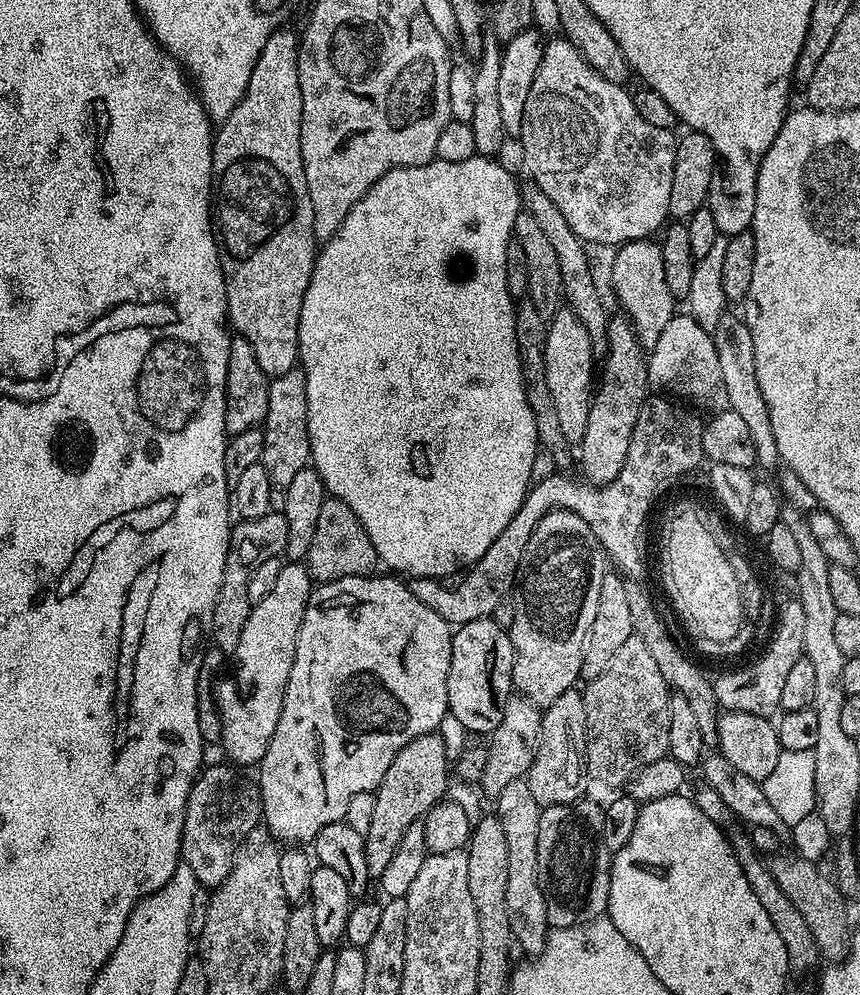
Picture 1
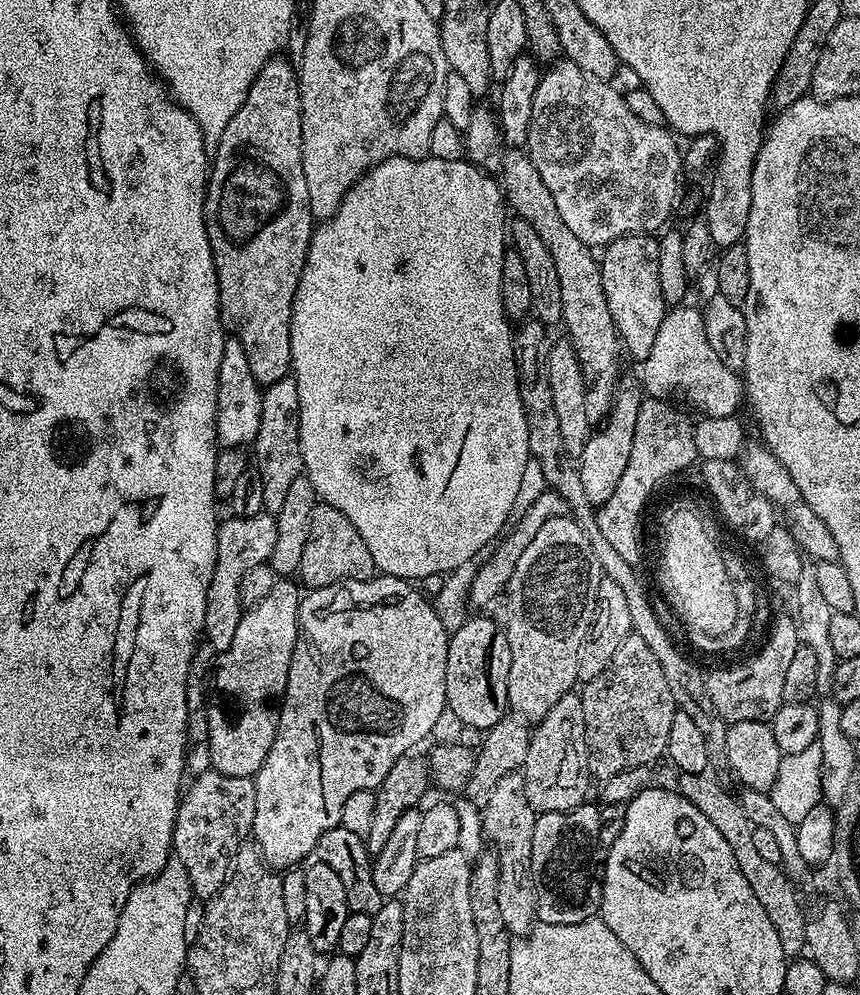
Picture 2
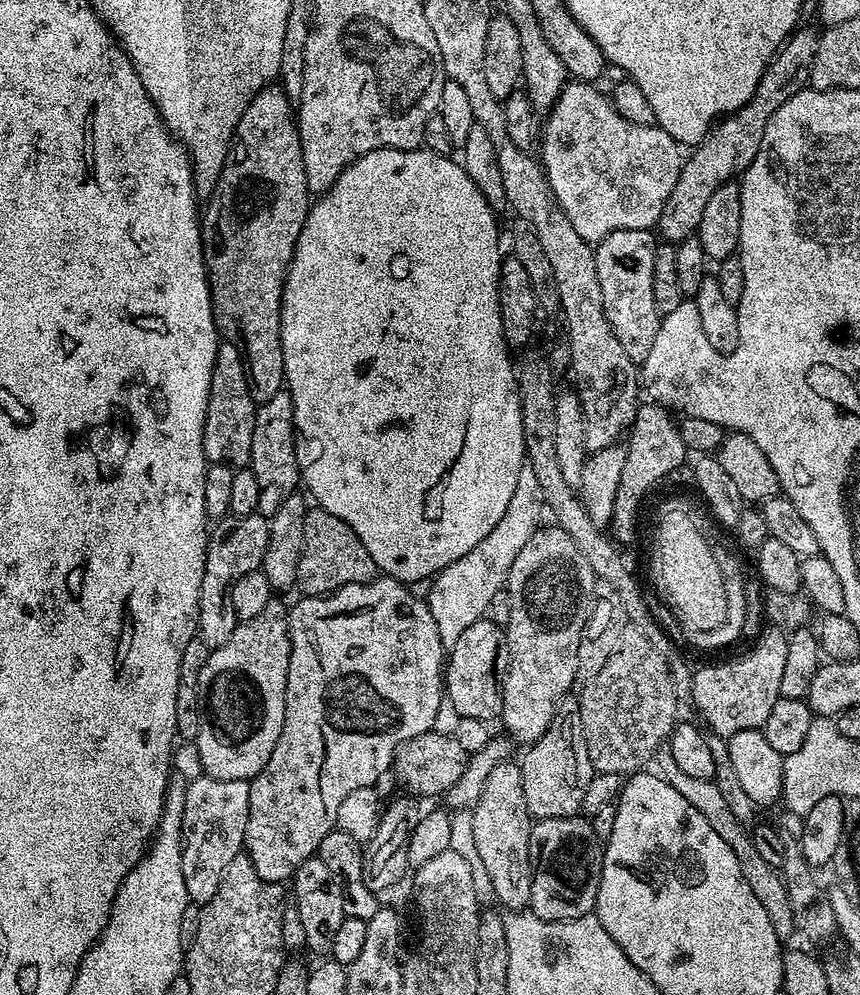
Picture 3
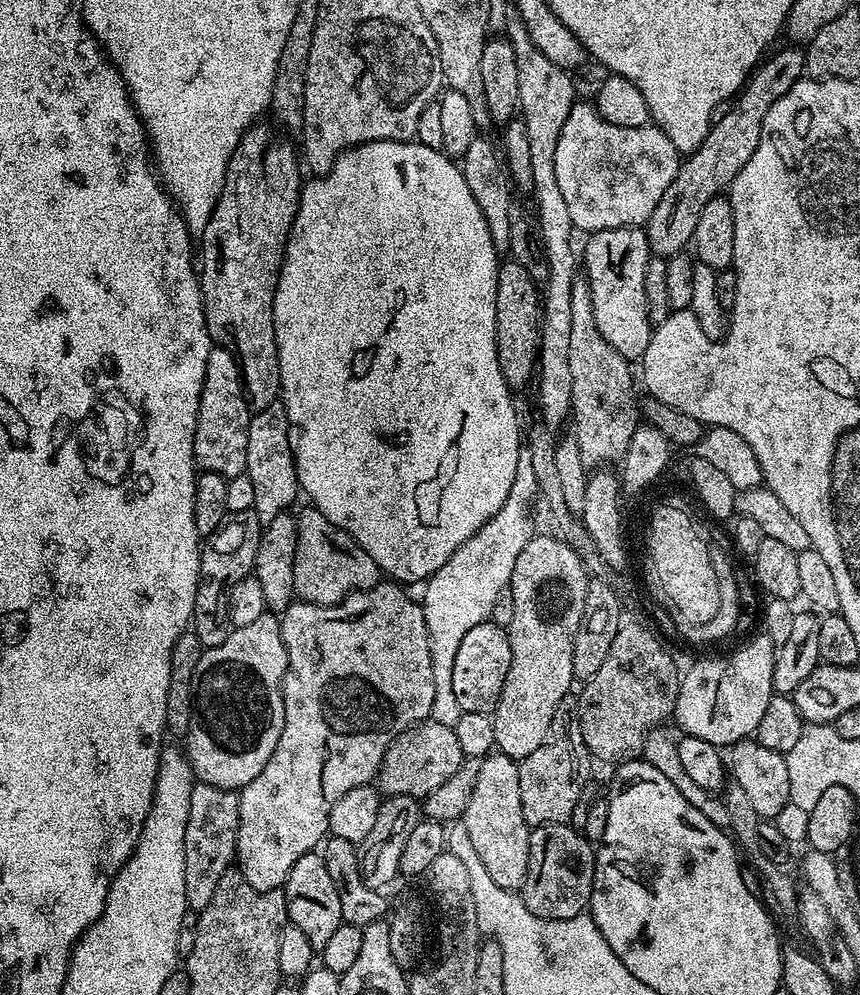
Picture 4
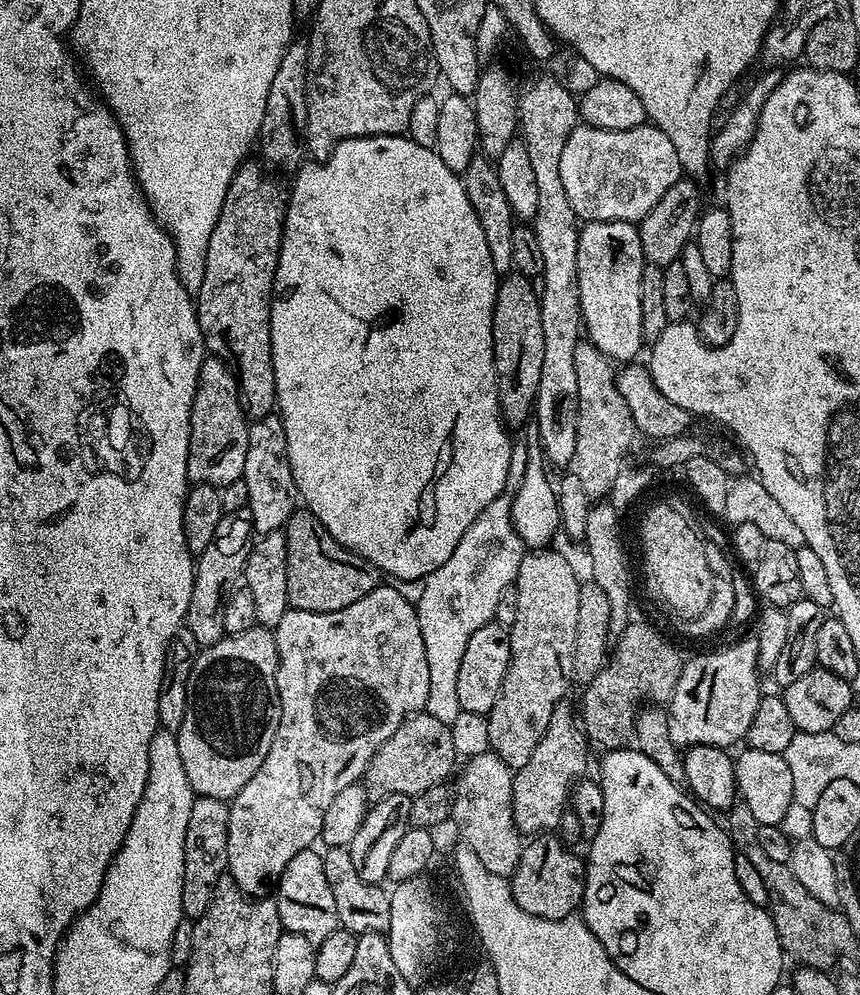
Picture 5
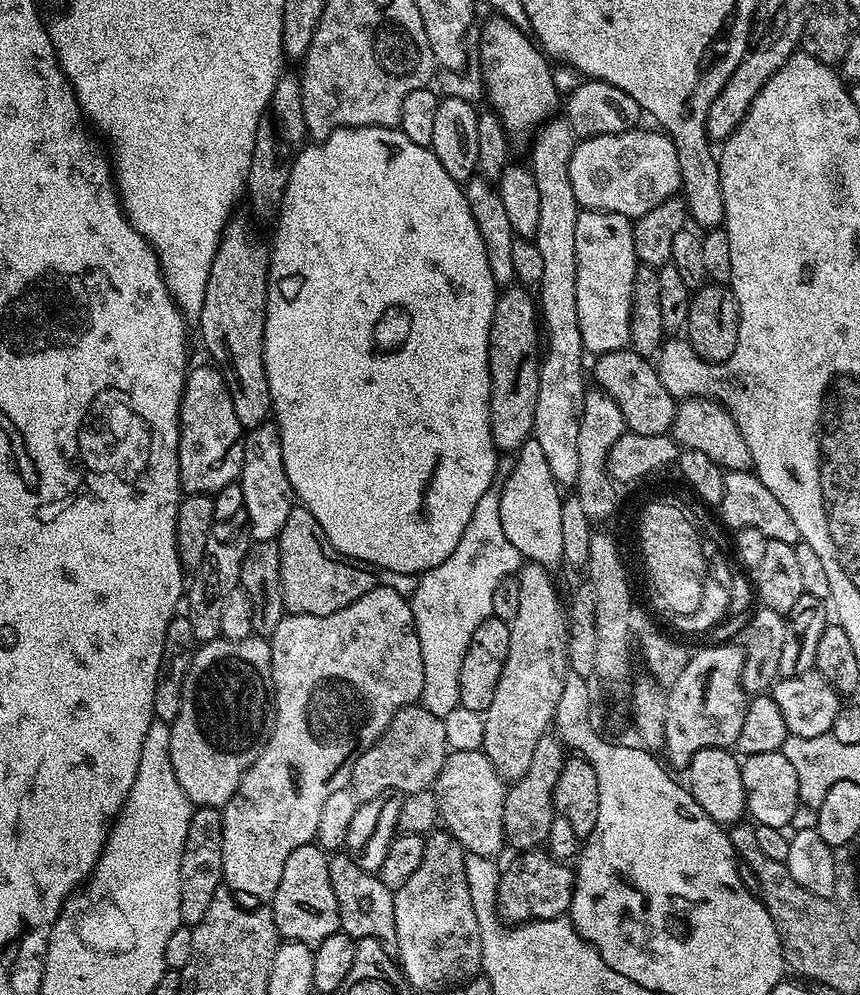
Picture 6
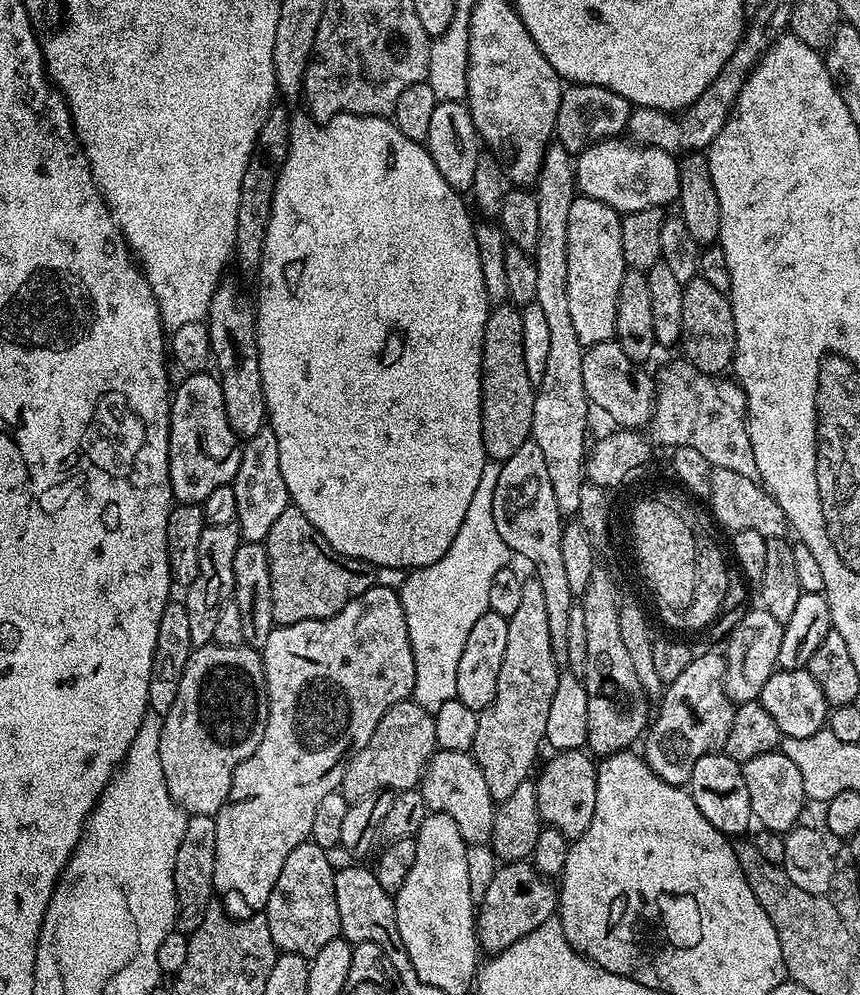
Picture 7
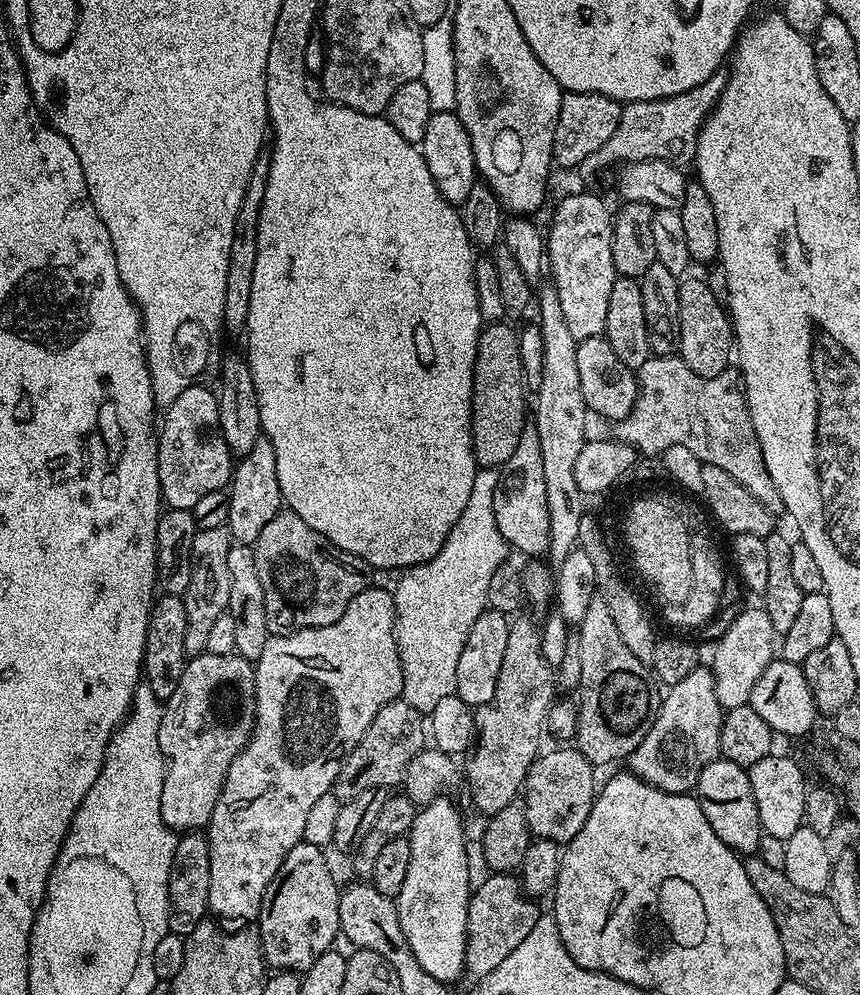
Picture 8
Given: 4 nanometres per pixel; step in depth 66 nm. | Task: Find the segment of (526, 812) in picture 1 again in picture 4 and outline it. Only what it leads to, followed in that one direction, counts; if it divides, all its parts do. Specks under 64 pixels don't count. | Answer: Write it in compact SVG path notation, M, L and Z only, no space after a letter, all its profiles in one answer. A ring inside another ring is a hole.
M500 751L480 760L478 782L474 782L474 794L466 802L462 822L470 843L478 854L478 862L486 866L486 874L506 890L516 892L523 889L526 870L530 862L530 825L522 818L522 790L518 786L520 765Z

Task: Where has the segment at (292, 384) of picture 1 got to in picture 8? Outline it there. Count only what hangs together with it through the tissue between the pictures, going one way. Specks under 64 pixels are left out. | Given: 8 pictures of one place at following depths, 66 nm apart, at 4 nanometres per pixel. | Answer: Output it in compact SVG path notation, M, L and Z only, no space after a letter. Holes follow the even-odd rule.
M261 438L254 442L250 454L239 457L232 469L230 487L227 489L230 498L230 514L228 515L228 535L237 544L253 545L262 534L262 529L274 518L274 514L282 511L284 499L278 486L278 465L274 458L274 446Z

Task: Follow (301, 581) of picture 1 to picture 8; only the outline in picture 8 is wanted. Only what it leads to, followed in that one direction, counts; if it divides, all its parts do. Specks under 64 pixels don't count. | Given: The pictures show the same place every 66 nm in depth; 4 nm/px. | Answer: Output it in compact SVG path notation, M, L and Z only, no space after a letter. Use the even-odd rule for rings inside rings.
M203 651L191 657L182 670L182 678L174 694L164 704L162 722L158 726L158 742L166 761L162 782L162 818L177 834L207 829L214 806L222 794L230 762L247 746L256 721L256 669L253 661L230 654Z

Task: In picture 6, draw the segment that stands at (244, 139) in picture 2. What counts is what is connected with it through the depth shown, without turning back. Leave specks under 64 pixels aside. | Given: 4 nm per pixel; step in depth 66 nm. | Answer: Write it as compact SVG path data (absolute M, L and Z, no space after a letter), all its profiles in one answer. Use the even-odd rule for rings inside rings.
M233 218L229 220L224 233L220 236L220 248L214 254L214 266L210 266L210 278L206 281L206 298L202 298L202 310L198 317L200 336L204 339L204 348L209 352L211 363L220 369L226 378L226 386L230 390L230 398L234 402L234 414L238 414L238 422L245 428L257 428L272 416L272 399L270 398L270 382L266 382L266 366L264 365L264 323L266 322L266 294L268 293L268 254L267 243L260 241L260 236L244 220Z

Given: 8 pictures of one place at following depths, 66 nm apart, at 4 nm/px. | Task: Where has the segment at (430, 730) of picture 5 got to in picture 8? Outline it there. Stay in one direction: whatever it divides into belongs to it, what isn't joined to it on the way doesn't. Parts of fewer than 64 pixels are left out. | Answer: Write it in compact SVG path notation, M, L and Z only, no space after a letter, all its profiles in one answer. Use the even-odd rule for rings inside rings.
M404 699L392 700L386 706L382 706L378 710L378 714L374 714L374 720L371 722L369 729L366 730L366 734L363 735L362 742L344 759L333 788L335 796L340 799L341 803L344 803L350 798L356 798L359 794L365 793L366 790L372 788L392 790L388 788L394 787L395 784L396 787L403 785L406 766L410 766L412 759L425 747L425 717L418 710L414 710L414 706L410 706Z

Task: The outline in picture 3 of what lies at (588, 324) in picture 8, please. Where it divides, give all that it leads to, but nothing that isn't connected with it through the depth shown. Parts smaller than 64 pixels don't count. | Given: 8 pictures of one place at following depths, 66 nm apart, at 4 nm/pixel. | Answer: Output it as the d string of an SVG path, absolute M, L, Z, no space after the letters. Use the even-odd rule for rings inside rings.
M647 228L614 230L594 248L606 318L626 354L635 362L643 362L650 354L661 318L654 302L654 254L658 240L652 235Z

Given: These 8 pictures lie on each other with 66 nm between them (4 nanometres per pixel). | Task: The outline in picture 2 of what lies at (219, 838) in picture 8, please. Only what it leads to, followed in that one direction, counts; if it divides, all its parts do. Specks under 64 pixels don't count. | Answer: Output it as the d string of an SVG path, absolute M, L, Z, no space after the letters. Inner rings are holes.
M377 574L371 580L343 580L330 586L311 589L301 599L298 610L298 638L296 649L290 662L290 670L286 678L286 690L282 703L278 708L278 723L274 746L270 746L270 754L266 754L266 762L257 770L254 777L254 822L252 823L251 839L260 850L264 863L273 870L287 870L307 861L315 853L318 838L326 834L326 830L340 827L342 806L346 806L346 798L358 790L375 790L390 774L390 766L398 762L398 758L409 755L415 744L431 737L436 731L438 717L447 708L446 698L446 654L448 653L449 633L438 618L433 601L428 600L407 580L396 576Z

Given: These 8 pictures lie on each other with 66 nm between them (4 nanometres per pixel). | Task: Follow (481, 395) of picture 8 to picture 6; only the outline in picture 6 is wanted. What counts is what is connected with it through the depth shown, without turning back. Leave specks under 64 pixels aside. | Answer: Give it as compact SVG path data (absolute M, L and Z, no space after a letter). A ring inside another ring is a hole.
M508 286L497 295L496 305L494 306L494 318L490 326L490 346L488 347L488 365L490 366L490 382L492 383L492 397L490 398L490 430L492 437L496 443L497 449L501 453L508 452L508 454L515 453L516 449L521 448L522 445L529 443L532 436L532 427L534 426L534 410L538 406L538 382L540 381L540 365L538 361L542 356L542 332L538 327L538 304L532 296L527 287L524 286Z

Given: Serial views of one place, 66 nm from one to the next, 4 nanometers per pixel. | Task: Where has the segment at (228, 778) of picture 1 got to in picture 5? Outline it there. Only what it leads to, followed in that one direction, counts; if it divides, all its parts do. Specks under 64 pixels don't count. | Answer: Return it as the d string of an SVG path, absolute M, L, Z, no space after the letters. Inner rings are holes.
M196 796L194 806L190 806L190 823L186 825L184 843L184 873L182 874L182 910L187 919L195 922L210 906L214 898L214 886L218 878L226 874L226 838L230 826L228 804L218 798Z

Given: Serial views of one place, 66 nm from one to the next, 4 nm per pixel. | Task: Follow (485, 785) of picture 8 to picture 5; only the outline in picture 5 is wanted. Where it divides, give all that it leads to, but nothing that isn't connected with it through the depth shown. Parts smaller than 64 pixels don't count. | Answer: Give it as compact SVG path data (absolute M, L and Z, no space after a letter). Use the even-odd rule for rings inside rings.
M529 551L522 558L522 566L518 566L514 585L518 598L518 618L514 618L508 633L512 657L502 682L502 690L498 694L498 702L494 702L492 711L487 715L490 749L513 770L526 766L530 754L534 754L534 746L542 742L542 734L546 734L546 726L550 726L550 714L554 714L554 706L561 704L567 697L564 695L572 680L574 633L578 630L578 590L582 580L576 577L571 562L562 553L552 551Z

